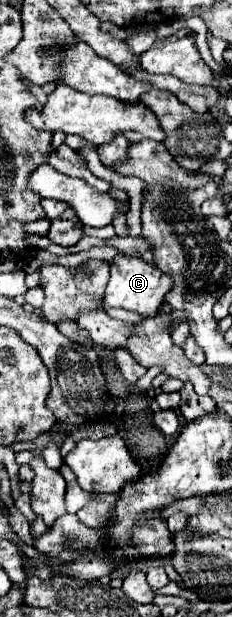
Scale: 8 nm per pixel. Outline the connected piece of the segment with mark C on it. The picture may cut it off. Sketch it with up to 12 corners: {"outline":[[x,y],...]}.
{"outline":[[142,255],[110,263],[104,303],[152,317],[172,277]]}

